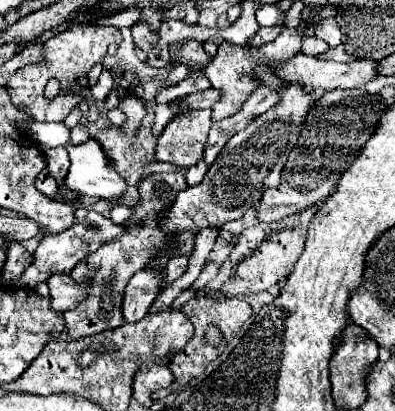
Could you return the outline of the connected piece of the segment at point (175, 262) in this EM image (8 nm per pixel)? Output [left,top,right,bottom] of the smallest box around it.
[164,257,188,285]

